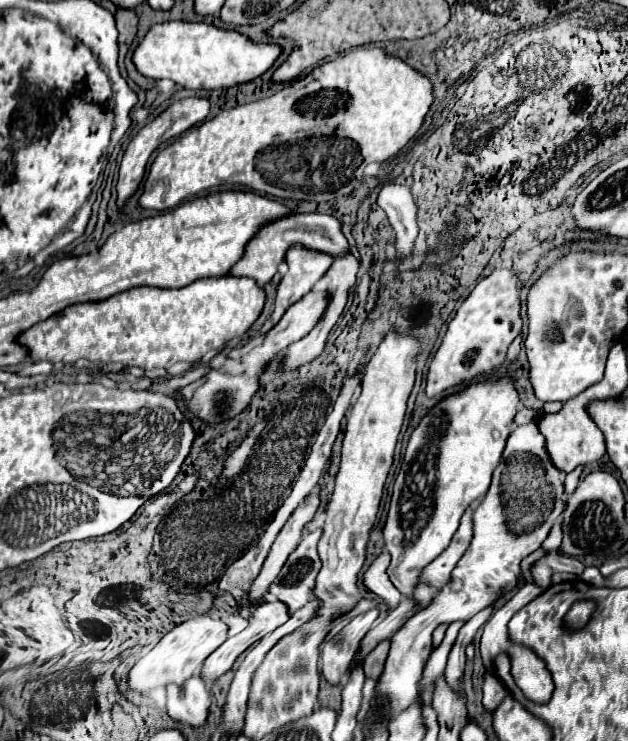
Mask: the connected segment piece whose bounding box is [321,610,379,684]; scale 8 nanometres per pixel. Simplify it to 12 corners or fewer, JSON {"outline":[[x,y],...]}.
{"outline":[[379,610],[359,614],[325,642],[321,672],[341,684]]}

